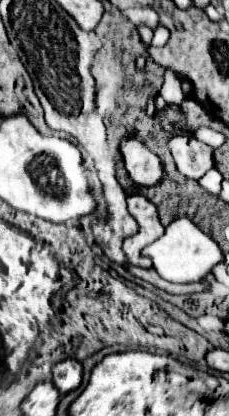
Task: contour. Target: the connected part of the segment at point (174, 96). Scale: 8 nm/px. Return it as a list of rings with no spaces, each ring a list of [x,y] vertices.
[[[166,69],[166,75],[164,75],[164,85],[162,85],[162,91],[160,95],[164,97],[164,101],[168,105],[180,105],[185,99],[185,94],[182,93],[182,87],[180,87],[180,81],[176,79],[176,73],[172,69]]]

